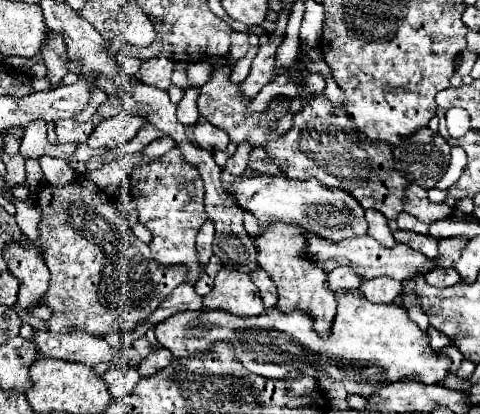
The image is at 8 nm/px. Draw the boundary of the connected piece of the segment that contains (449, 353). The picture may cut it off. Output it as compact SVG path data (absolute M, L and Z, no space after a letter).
M446 346L446 348L440 348L440 350L432 350L434 354L444 354L446 358L450 358L450 374L456 374L460 364L462 364L462 352L456 348L456 346Z

